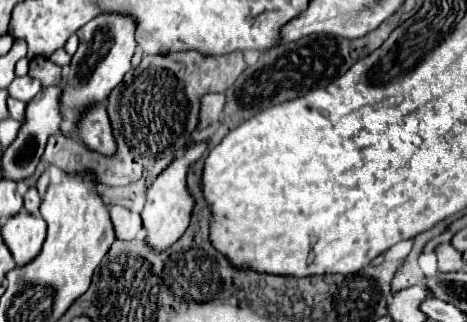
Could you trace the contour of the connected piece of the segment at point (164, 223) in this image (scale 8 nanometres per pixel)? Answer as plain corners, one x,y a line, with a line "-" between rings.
209,138
207,140
199,140
199,142
191,142
183,156
175,158
157,178
155,182
149,186
147,190
147,204
141,212
143,218
143,226
147,230
147,242
151,248
155,250
165,250
167,246
171,246
173,242
177,242
177,238
181,238
181,234
185,232
185,228
189,226
191,220
191,212
195,208
195,198
191,196
189,188
187,188
187,170
191,164
195,164
203,152
209,148

